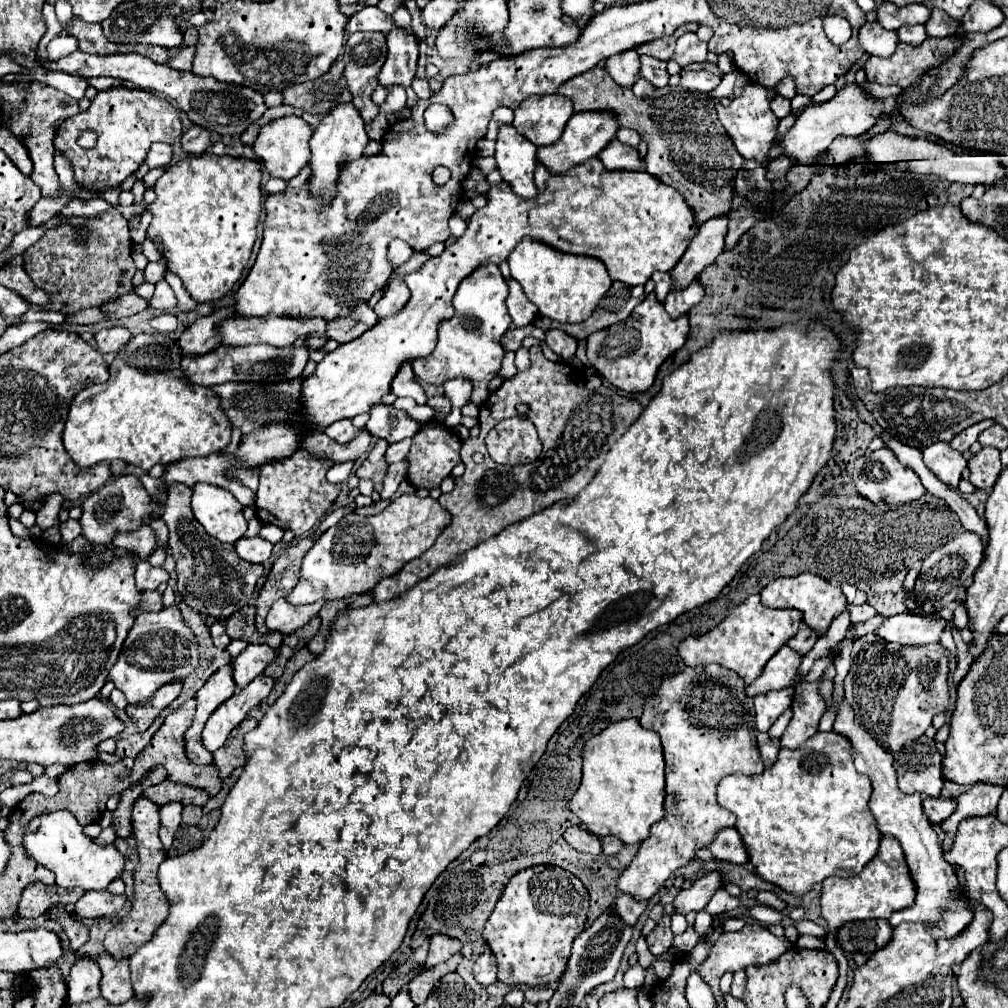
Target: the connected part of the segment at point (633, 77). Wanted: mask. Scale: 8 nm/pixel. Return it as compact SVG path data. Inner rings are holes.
M626 50L618 56L606 60L606 70L614 78L614 82L622 88L632 88L640 78L640 58L636 50Z

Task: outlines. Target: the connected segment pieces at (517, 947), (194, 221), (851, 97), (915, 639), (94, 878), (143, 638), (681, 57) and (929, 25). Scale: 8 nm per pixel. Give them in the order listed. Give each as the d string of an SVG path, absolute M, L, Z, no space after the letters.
M546 864L520 870L504 888L484 926L484 940L498 958L498 980L528 986L558 982L566 972L574 936L586 928L588 910L588 890L574 874Z
M214 154L186 156L156 180L154 190L158 198L148 206L148 210L154 214L148 228L148 238L158 236L164 242L164 262L168 270L182 278L184 288L196 302L214 302L226 296L242 276L256 242L256 224L262 214L260 182L262 166L258 160Z
M848 84L842 90L838 90L838 94L832 100L828 100L824 104L808 106L796 118L796 124L778 140L778 146L784 150L782 154L792 158L796 164L812 166L816 162L816 158L832 144L832 140L838 134L860 136L862 132L868 132L868 128L874 126L874 122L876 122L880 112L882 112L882 102L872 100L856 84Z
M896 614L890 616L876 634L888 642L898 642L904 646L922 646L928 642L940 642L940 636L944 634L948 620L926 620L916 614Z
M60 810L36 816L24 836L26 852L42 866L56 874L56 884L62 888L80 886L84 890L106 890L106 886L120 878L126 866L126 856L120 854L116 844L98 844L94 838L82 832L76 816L72 812Z
M178 606L162 608L160 612L142 612L136 616L134 626L126 636L126 644L110 670L110 678L116 688L122 690L128 702L148 700L162 684L172 684L174 680L184 680L198 666L200 652L194 632L186 626Z
M690 32L678 38L672 60L684 68L686 64L692 64L692 62L704 62L706 54L708 54L708 42L702 42L696 34Z
M932 10L930 20L926 22L926 32L928 36L936 36L936 38L946 38L956 34L960 28L960 22L952 20L950 16L946 16L946 12L942 10Z

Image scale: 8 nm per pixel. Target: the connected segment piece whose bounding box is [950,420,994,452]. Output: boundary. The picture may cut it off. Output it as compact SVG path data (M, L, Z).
M982 420L970 428L966 428L966 432L960 432L958 436L954 436L954 440L950 440L950 446L956 448L958 452L966 452L980 436L980 432L984 432L986 428L990 428L994 424L994 420Z

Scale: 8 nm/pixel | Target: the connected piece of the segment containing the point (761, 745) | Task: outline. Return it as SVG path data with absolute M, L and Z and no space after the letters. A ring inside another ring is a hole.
M758 732L758 750L766 768L770 768L770 764L776 762L776 756L780 752L780 738L772 738L768 732Z

